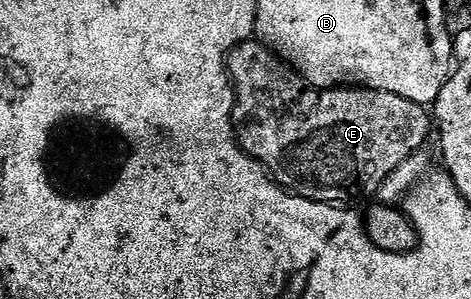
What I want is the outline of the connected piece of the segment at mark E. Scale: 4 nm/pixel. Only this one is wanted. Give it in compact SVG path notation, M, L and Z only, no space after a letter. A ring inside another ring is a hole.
M247 41L234 48L228 56L228 66L230 68L230 81L234 89L234 130L238 136L238 144L244 148L248 154L261 163L267 171L274 177L274 182L279 183L286 190L294 194L311 199L317 203L333 203L335 205L349 204L349 199L366 199L369 195L374 195L386 183L389 175L394 175L422 146L426 143L430 131L432 135L432 115L423 104L416 101L408 101L408 97L396 97L396 93L387 91L367 91L365 89L351 89L343 85L333 89L323 89L312 87L293 67L282 62L265 43L261 41Z

